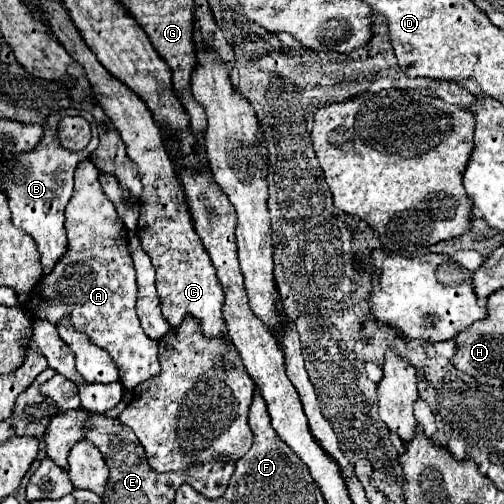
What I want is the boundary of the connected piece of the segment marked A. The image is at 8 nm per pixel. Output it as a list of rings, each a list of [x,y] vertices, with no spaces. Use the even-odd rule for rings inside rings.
[[[91,160],[77,166],[75,192],[65,208],[69,252],[57,262],[53,272],[43,276],[31,290],[25,310],[33,320],[41,318],[53,324],[63,316],[71,316],[75,328],[85,332],[93,344],[109,350],[121,372],[123,386],[133,390],[137,384],[157,376],[161,364],[157,360],[157,342],[143,332],[135,314],[137,280],[127,246],[127,230],[115,206],[103,194],[97,176],[99,172]]]

